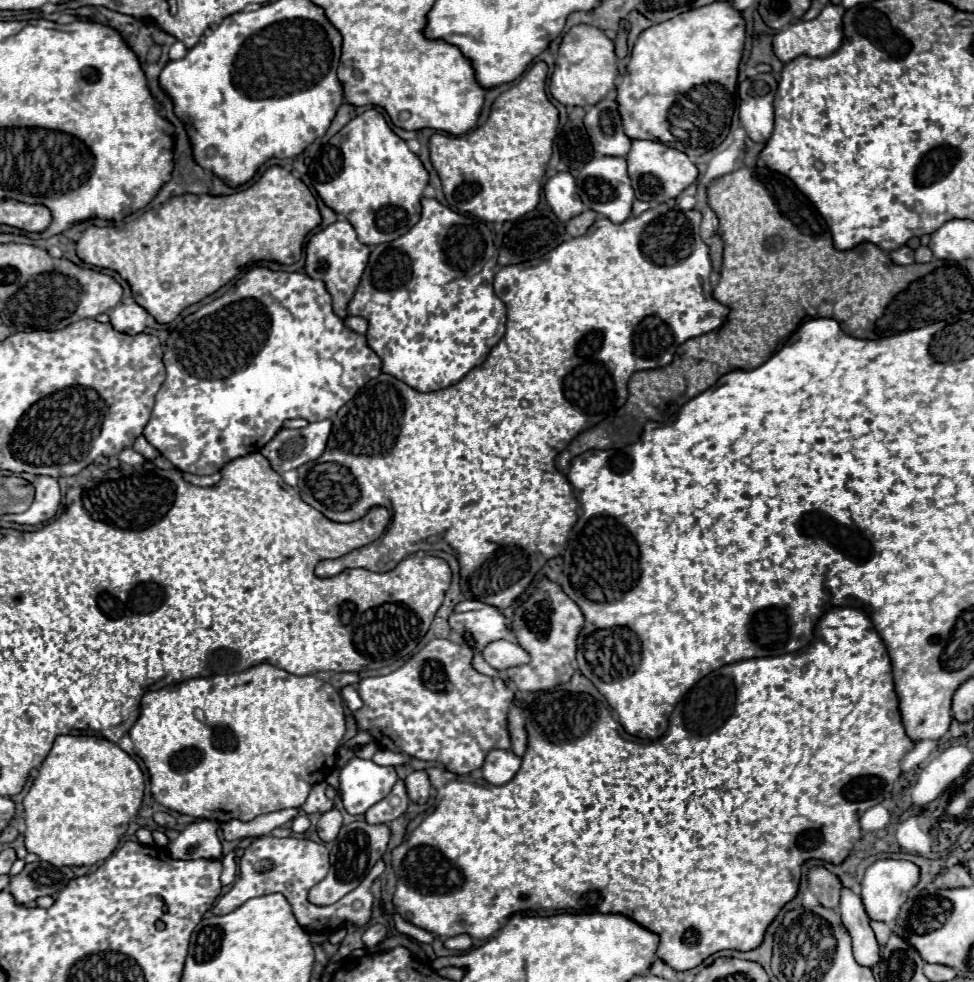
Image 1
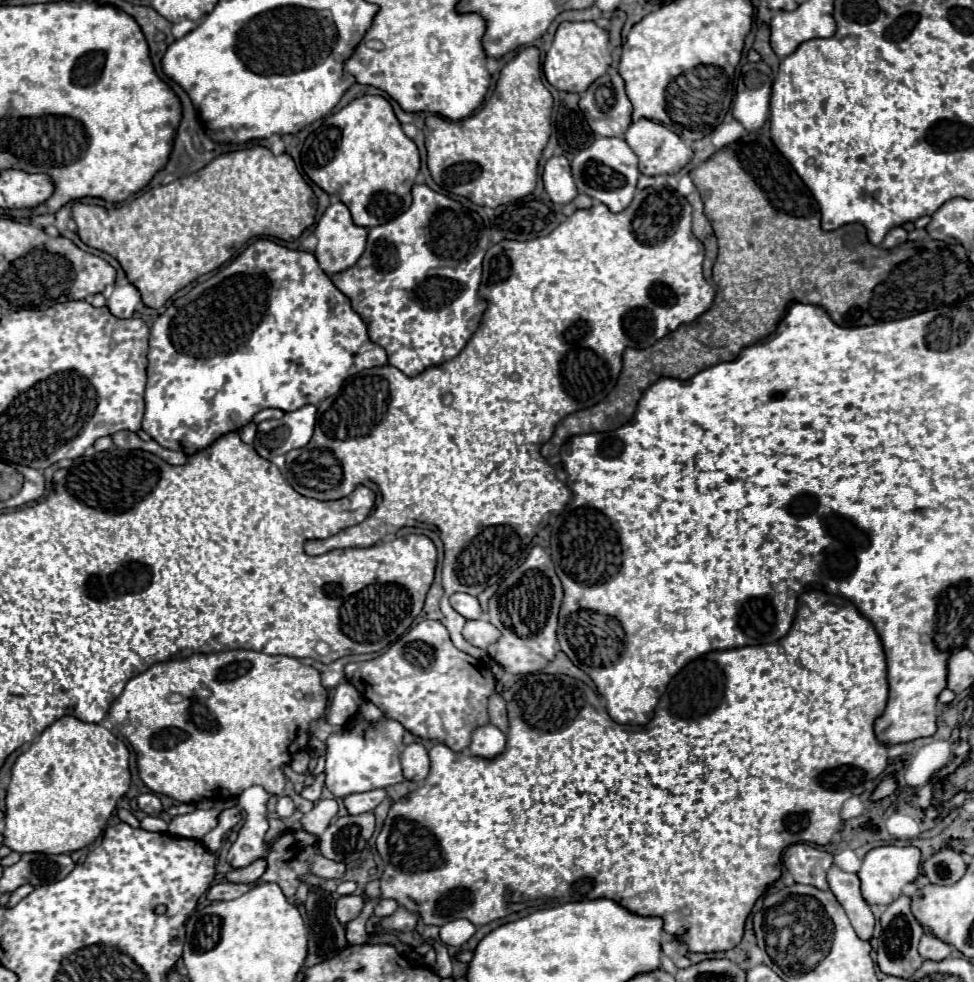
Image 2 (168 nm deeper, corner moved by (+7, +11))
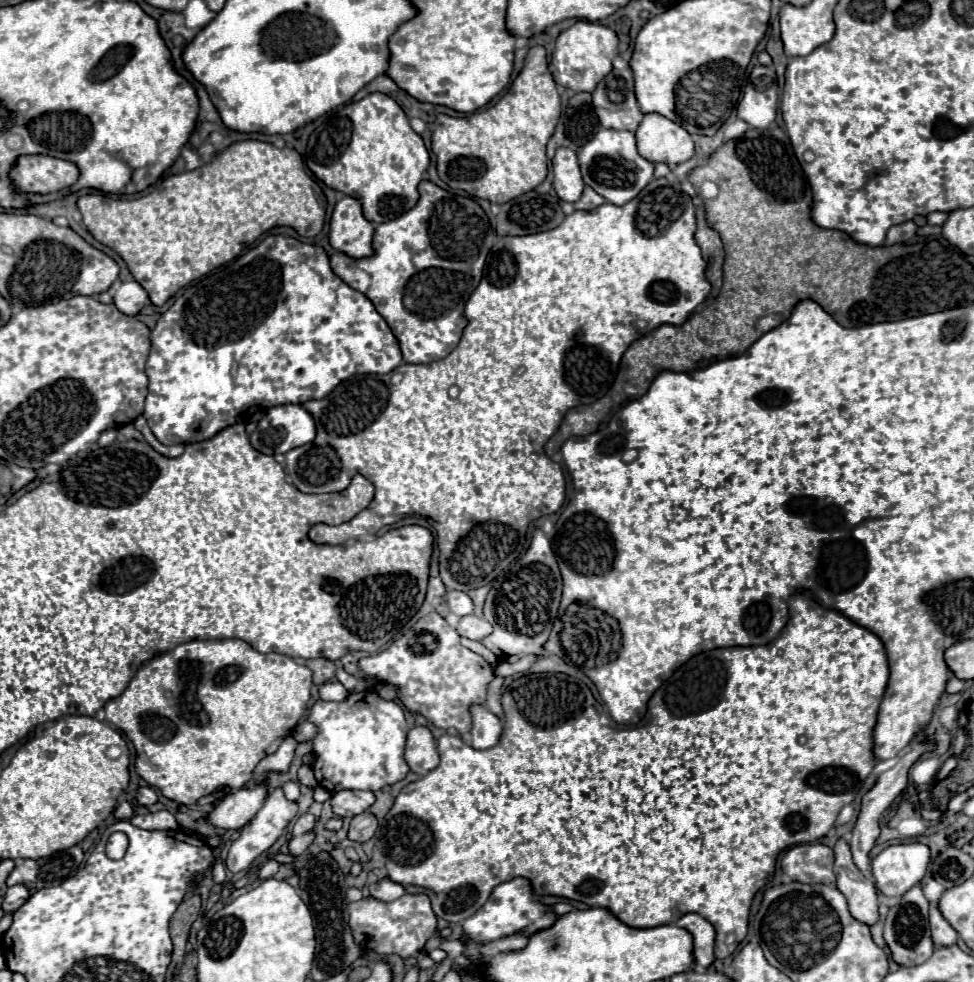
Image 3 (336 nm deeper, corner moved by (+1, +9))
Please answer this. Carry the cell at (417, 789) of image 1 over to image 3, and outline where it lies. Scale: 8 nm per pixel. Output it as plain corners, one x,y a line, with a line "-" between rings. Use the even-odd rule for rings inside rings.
413,726
407,734
407,748
405,748
405,760
411,768
411,772
425,776
439,764
437,744
427,726

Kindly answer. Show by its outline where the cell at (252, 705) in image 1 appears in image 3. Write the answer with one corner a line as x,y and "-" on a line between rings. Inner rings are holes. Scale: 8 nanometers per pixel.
193,640
187,644
179,644
177,648
173,648
171,652
159,654
151,660
147,660
145,664
139,666
137,674
133,676
133,680
129,682
129,686
125,688
125,692
117,698
111,698
103,710
107,716
107,722
111,722
113,726
117,726
135,746
135,772
155,790
159,790
165,798
171,798
179,804
185,806
193,806
201,796
211,794
215,788
219,786
229,786
229,788
243,788
251,778
253,778
253,768
255,764
267,756
273,754
279,744
291,734
291,730
295,728
295,724
299,722
299,718
305,714
307,710
307,702
309,702
309,692
311,692
311,670
303,664
297,664
293,658
277,654
277,652
269,652
269,654
261,654
255,648
251,648
247,642
243,640

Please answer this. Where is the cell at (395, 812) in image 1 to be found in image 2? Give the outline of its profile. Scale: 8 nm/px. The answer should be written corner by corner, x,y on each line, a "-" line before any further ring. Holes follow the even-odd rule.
379,788
379,790
371,790
371,792
361,792
361,794
351,794
349,798
345,798
345,806
349,810
349,814
365,814
375,810
381,800
387,796
387,790

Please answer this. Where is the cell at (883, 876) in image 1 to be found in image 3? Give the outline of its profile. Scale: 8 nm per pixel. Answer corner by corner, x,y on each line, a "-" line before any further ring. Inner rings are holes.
921,842
887,846
873,858
877,890
885,896
903,896
921,882
929,864
929,848

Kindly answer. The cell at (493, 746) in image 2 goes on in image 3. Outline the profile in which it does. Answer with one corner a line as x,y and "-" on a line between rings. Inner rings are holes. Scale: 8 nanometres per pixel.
473,704
469,708
469,712
473,718
471,732
469,732
471,734
471,746
479,748
479,750
495,746
501,738
501,732
503,732
501,720
493,712
489,712
483,704

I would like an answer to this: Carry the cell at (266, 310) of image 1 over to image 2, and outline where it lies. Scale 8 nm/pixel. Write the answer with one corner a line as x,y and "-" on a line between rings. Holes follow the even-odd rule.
257,240
249,244
235,260
231,260
227,266
223,266
217,274
213,274
209,280
197,284
191,288
185,296
177,298
165,314
161,314
155,324
151,326
151,338
149,338
149,368
147,368
147,390
145,390
145,416
143,416
143,430
163,448
171,450
181,450
187,456
193,456
199,450
205,450
211,446
215,440
229,432
239,432
243,426
247,426
253,416
265,408
279,408
283,412
293,412
299,410
301,406
313,404
319,406
325,398
337,394
343,386
343,382
357,372
373,366
383,366
387,364
387,354
385,350
371,342
367,336
367,326
361,320
359,314
353,312
349,298
335,288
331,278
319,268
317,258
309,252
299,252
299,250
289,250
283,246
277,246
271,240

